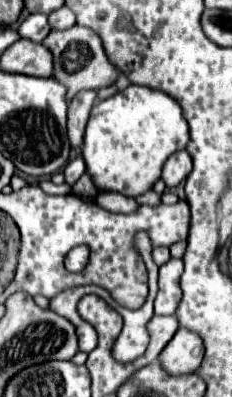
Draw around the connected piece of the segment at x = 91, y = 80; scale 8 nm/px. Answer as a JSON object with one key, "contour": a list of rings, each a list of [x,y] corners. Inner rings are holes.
{"contour":[[[73,26],[69,30],[53,30],[43,40],[43,46],[47,46],[53,54],[51,78],[55,78],[57,82],[63,82],[63,86],[67,86],[67,100],[71,100],[81,90],[99,90],[99,88],[111,86],[111,84],[115,84],[115,80],[119,76],[119,70],[107,60],[99,36],[85,26]]]}

